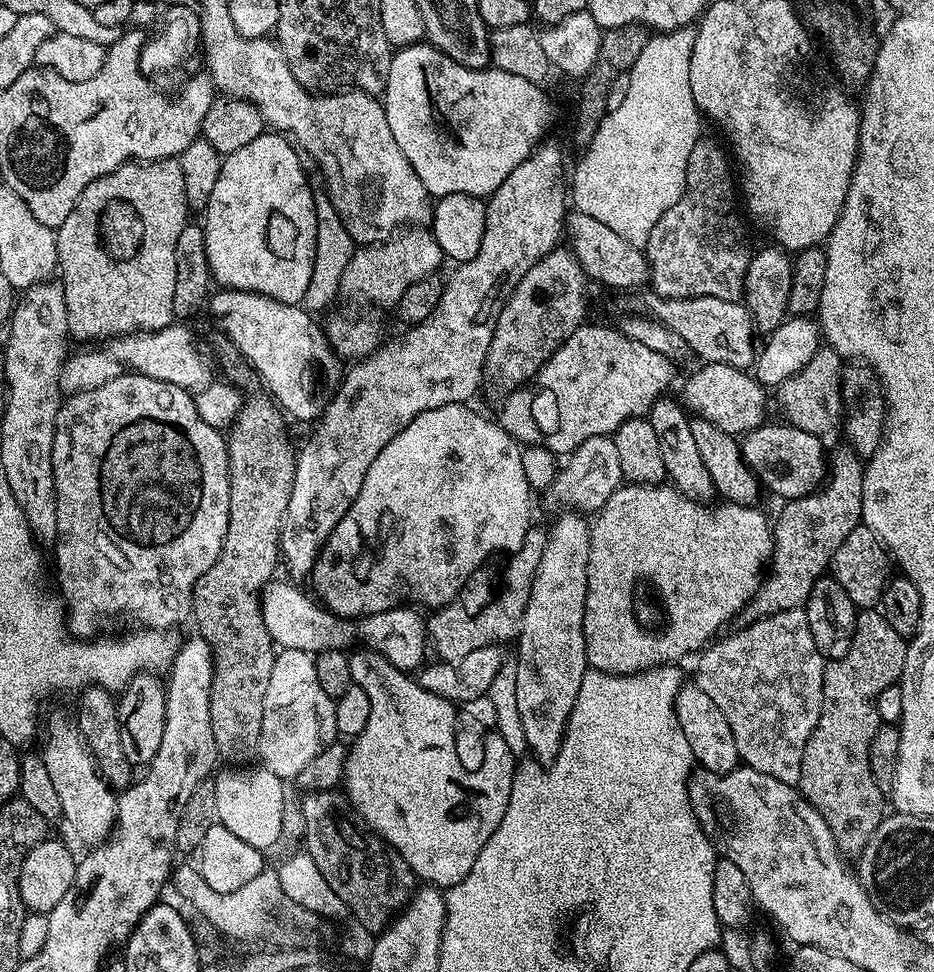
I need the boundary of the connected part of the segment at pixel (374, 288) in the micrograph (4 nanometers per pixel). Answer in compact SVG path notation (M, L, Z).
M409 226L390 240L357 247L350 258L350 266L346 266L346 274L342 274L340 291L344 296L353 296L380 308L388 308L391 304L393 307L399 305L402 294L406 294L414 282L439 273L440 263L445 260L443 250L427 227Z

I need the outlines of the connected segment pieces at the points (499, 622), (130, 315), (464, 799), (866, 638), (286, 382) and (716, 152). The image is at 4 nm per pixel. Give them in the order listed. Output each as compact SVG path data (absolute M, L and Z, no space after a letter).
M529 530L522 546L514 553L511 553L508 565L504 568L504 585L500 593L485 606L481 612L471 616L464 608L457 606L445 606L435 609L427 617L426 627L428 629L428 643L431 651L437 652L440 660L461 660L466 658L474 650L482 646L503 645L503 640L515 641L520 635L520 623L526 614L526 606L530 602L530 590L534 586L534 578L540 563L546 536L543 531Z
M179 159L142 160L129 162L118 166L110 174L90 182L86 190L78 198L74 210L70 210L70 218L62 222L62 226L55 229L56 234L56 262L58 276L64 286L66 298L66 314L68 315L68 330L73 341L76 340L104 340L117 336L126 336L129 332L157 332L174 320L174 250L178 250L178 234L190 223L190 209L186 202L186 188L182 183L182 166Z
M357 647L348 661L353 685L364 690L370 700L370 718L347 749L343 791L368 827L402 854L417 881L441 890L453 888L470 874L470 866L474 866L478 854L482 854L482 846L490 842L490 834L494 834L498 822L502 822L502 814L506 814L510 802L510 786L518 758L510 754L510 746L506 746L499 732L493 730L484 737L484 757L471 772L464 768L460 761L461 749L456 746L457 705L446 698L438 698L438 694L430 694L430 690L420 685L419 679L386 662L382 654L371 648Z
M866 608L856 613L856 625L850 646L846 654L837 660L828 660L824 666L824 681L822 682L822 710L818 718L818 726L810 734L806 742L806 750L802 754L802 774L799 790L818 814L830 826L830 834L834 834L836 848L845 857L856 858L864 851L866 842L878 830L880 821L886 815L885 789L874 782L874 774L870 770L870 742L882 723L876 700L887 687L897 683L902 674L902 666L906 662L908 640L884 617L883 611L876 608Z
M219 289L215 291L209 297L208 311L210 310L213 318L216 320L217 326L224 330L223 335L229 339L236 347L236 351L241 357L258 372L263 384L267 389L265 391L269 394L269 397L277 404L289 417L292 416L296 420L312 420L323 416L324 407L327 406L330 399L330 393L335 389L336 385L340 383L342 379L342 365L341 357L336 355L336 351L332 348L332 344L327 338L325 329L316 325L317 317L311 312L305 312L300 304L283 304L278 302L277 299L272 299L266 295L259 295L256 292L238 291L236 289Z
M697 140L694 150L690 150L690 162L686 166L686 186L682 198L650 230L646 245L648 257L648 279L655 295L673 300L674 298L694 298L709 296L723 300L739 301L744 294L744 279L748 269L750 251L744 245L744 236L740 233L740 220L736 217L738 192L734 187L734 172L728 169L729 157L712 140Z

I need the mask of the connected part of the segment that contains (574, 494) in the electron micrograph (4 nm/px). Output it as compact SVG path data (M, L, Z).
M611 435L587 437L571 452L566 461L568 465L565 468L563 465L562 470L557 471L556 477L546 491L547 497L549 496L556 504L564 504L560 506L565 509L595 514L625 483L622 465L618 459L618 446L614 446Z

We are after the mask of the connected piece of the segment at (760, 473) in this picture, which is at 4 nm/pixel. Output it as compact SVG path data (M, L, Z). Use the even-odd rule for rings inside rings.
M765 422L750 433L747 433L742 440L742 455L748 464L748 469L753 472L757 480L761 481L765 489L768 488L776 496L781 496L781 501L797 500L803 496L809 496L816 491L826 479L826 448L825 441L814 434L806 434L806 430L798 430L793 424L779 422L771 424Z

